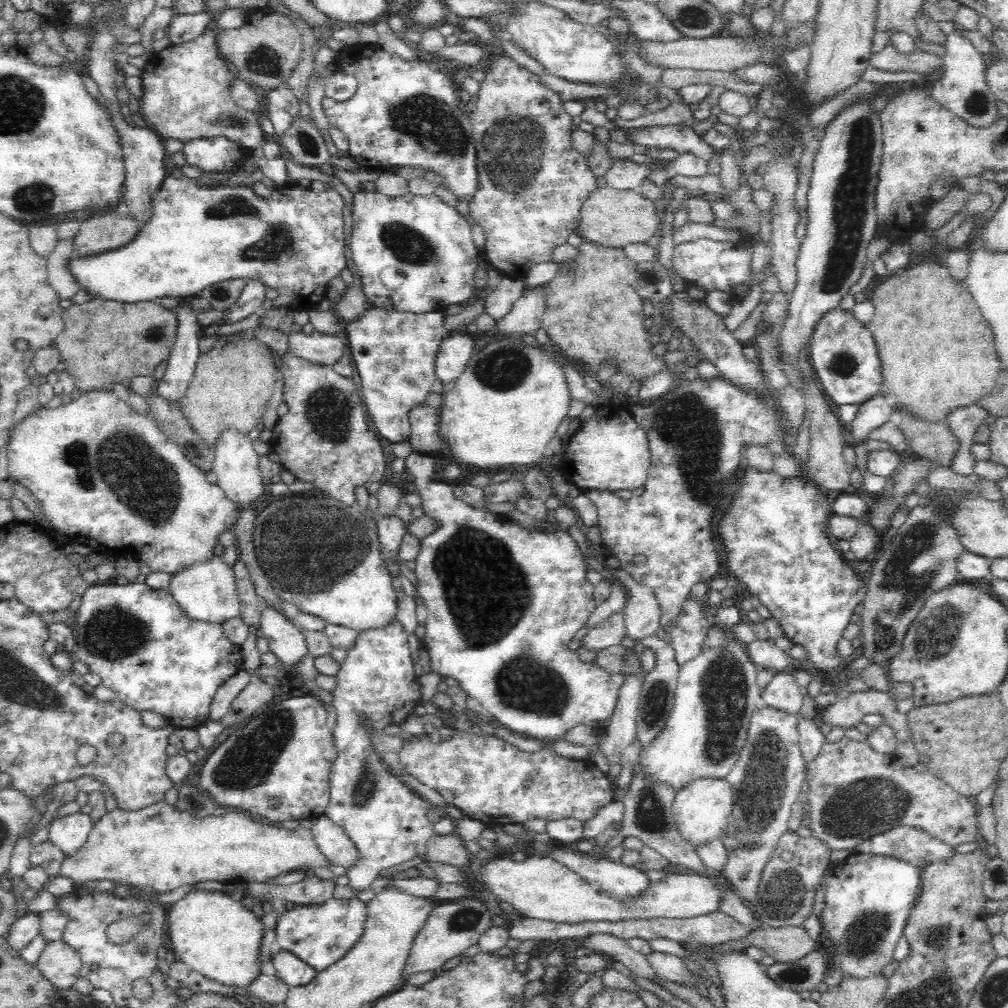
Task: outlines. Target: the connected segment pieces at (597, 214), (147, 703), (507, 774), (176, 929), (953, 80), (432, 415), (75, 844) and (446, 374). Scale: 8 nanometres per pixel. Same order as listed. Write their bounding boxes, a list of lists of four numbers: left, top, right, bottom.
[[576,184,660,248],[72,581,244,728],[398,731,614,828],[166,890,265,991],[930,20,998,128],[407,403,445,455],[48,812,93,858],[435,331,475,384]]

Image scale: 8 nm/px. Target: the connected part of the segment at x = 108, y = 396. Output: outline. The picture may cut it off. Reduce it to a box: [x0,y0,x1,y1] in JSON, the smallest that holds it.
[7,389,240,576]

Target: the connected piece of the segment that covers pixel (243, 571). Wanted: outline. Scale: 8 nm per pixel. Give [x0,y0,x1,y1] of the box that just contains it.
[233,559,264,628]

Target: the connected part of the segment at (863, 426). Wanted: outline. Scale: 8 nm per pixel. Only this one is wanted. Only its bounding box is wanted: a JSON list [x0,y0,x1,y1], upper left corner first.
[849,395,893,447]

